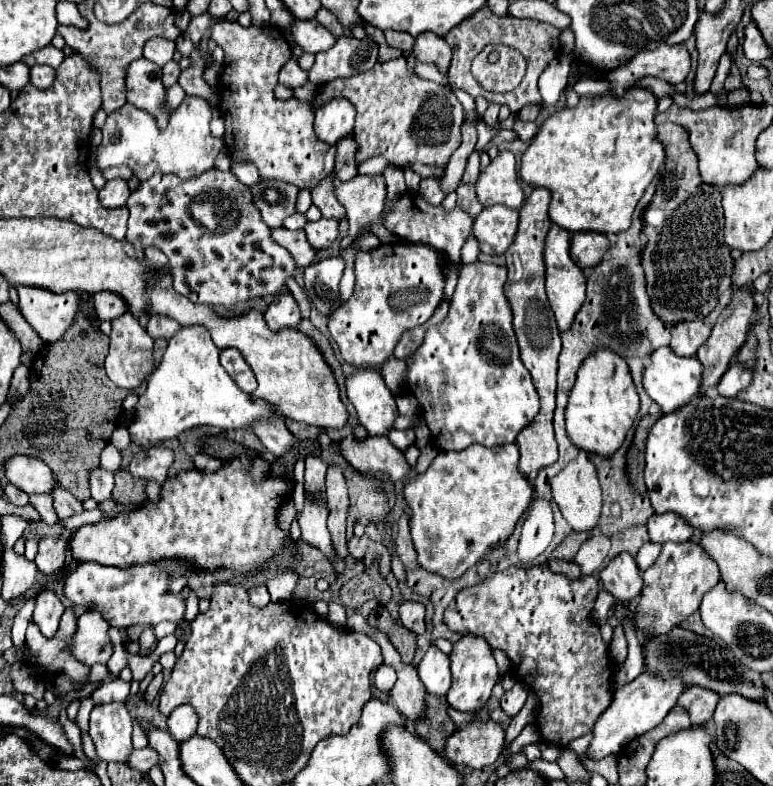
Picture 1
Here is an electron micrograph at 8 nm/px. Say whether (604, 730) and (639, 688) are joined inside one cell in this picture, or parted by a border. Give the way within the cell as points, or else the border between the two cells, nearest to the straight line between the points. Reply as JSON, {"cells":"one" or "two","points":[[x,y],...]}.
{"cells":"one","points":[[627,713]]}

